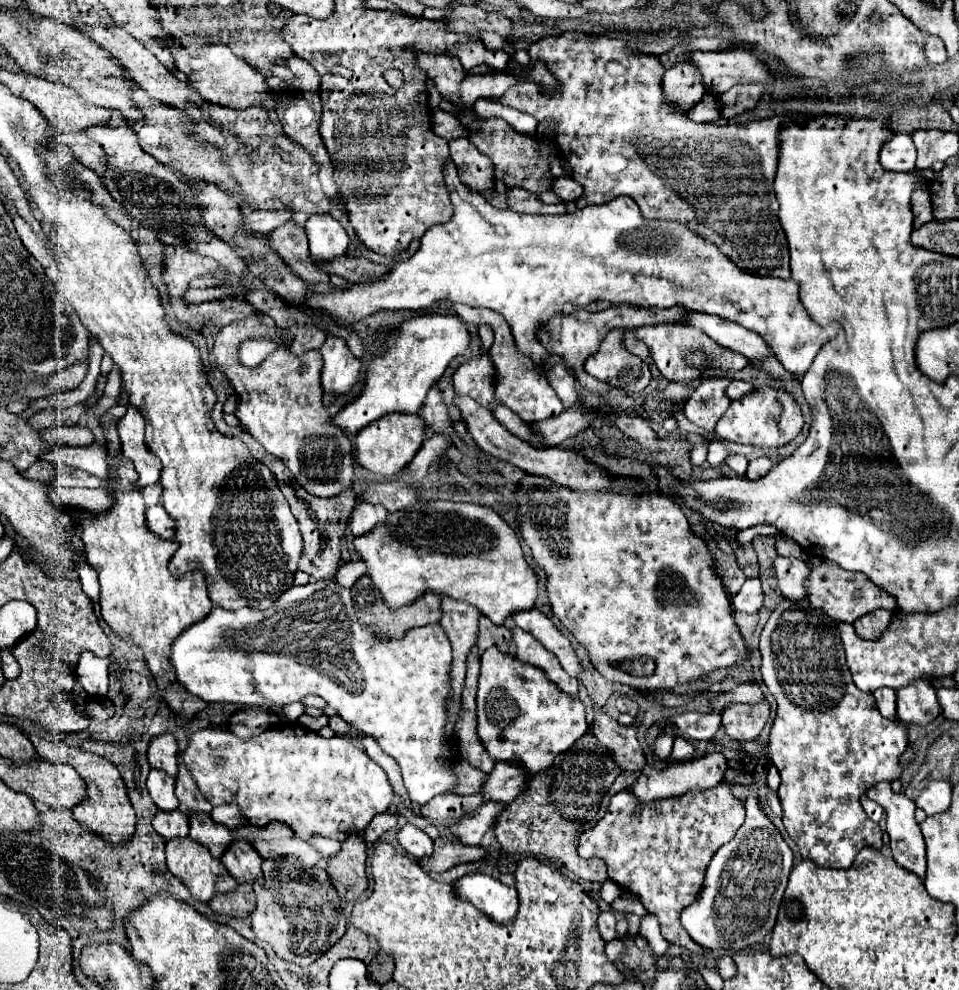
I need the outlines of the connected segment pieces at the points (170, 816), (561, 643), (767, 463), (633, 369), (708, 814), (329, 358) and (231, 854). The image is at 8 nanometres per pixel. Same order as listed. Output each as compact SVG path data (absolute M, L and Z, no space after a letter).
M179 810L175 812L157 812L153 818L153 828L165 840L173 838L187 838L189 836L189 818L183 816Z
M531 608L523 612L515 612L511 618L519 628L533 634L549 652L553 652L569 676L579 676L583 672L579 658L571 648L571 642L559 632L559 628L543 612Z
M763 456L763 458L757 458L757 460L751 460L749 462L749 466L747 466L747 478L749 480L757 480L757 478L761 478L761 476L765 476L767 472L769 472L769 468L771 466L775 466L777 464L777 460L773 460L773 458L767 458L767 456Z
M611 330L603 338L597 354L585 360L583 368L591 376L629 394L643 392L652 379L649 364L625 350L623 330Z
M721 782L719 786L705 792L687 792L685 796L679 798L657 800L655 804L635 804L635 796L631 796L629 790L623 790L611 798L607 814L591 830L579 836L577 852L581 858L595 858L595 856L603 858L609 866L609 878L621 888L635 892L641 898L643 906L657 916L661 924L661 934L667 942L701 954L703 948L695 944L691 936L683 930L679 914L683 908L695 902L713 854L735 836L741 824L743 824L741 800L737 800L731 794L727 782Z
M327 336L325 344L321 346L323 354L323 388L333 394L343 394L353 388L353 384L359 380L359 368L361 362L351 354L343 338Z
M237 840L229 846L229 850L223 854L223 866L229 870L229 874L239 882L247 884L263 884L263 858L257 854L251 842Z

